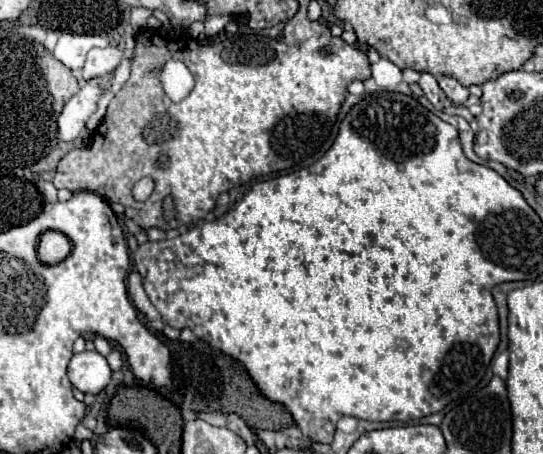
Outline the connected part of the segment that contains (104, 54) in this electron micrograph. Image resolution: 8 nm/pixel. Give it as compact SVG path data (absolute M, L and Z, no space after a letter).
M119 46L91 50L87 56L87 62L85 62L85 68L83 68L83 78L111 74L123 60L123 54L125 54L125 50Z

